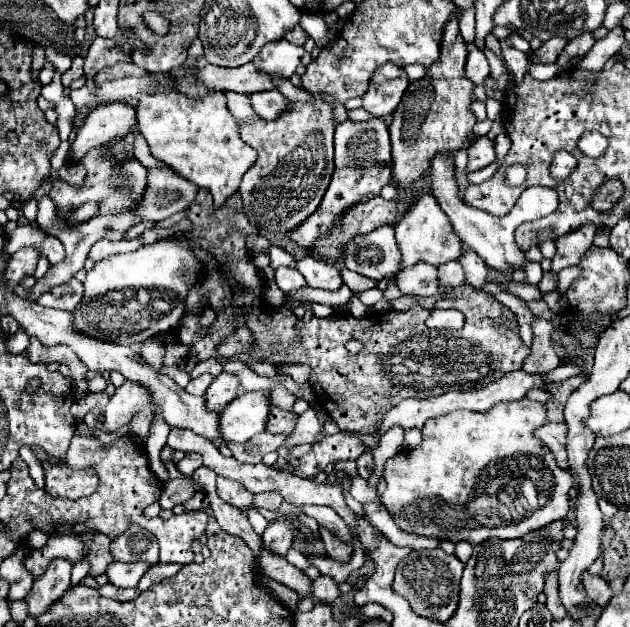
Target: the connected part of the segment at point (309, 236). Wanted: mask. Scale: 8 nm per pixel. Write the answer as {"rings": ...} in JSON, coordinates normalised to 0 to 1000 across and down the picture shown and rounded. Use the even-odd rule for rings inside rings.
{"rings":[[[592,188],[586,195],[541,195],[532,204],[532,274],[513,313],[513,322],[500,341],[494,341],[475,364],[459,373],[459,380],[475,392],[490,396],[500,380],[506,380],[529,360],[532,344],[538,344],[548,332],[602,313],[605,300],[621,287],[621,274],[621,226],[611,191]]]}

